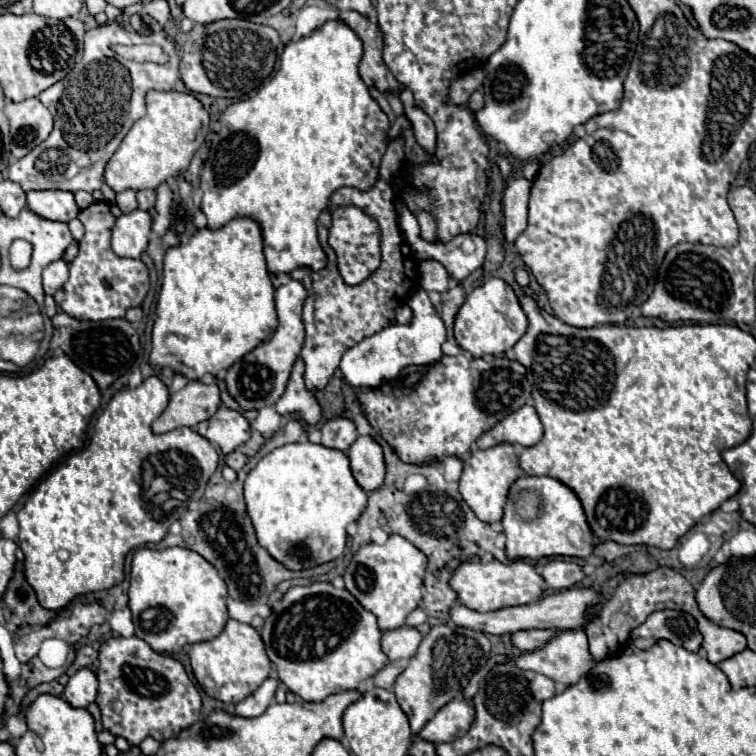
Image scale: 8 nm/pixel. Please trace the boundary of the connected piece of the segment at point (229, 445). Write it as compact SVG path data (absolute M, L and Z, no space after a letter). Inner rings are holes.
M221 406L209 420L197 426L197 432L219 446L223 454L229 454L251 438L251 424L241 412Z

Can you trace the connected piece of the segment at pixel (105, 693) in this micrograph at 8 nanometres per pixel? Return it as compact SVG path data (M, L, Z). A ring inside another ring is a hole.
M113 636L101 644L97 678L97 704L103 714L105 730L127 738L133 746L139 746L147 736L163 742L199 720L201 694L187 676L183 664L151 650L149 644L137 636Z

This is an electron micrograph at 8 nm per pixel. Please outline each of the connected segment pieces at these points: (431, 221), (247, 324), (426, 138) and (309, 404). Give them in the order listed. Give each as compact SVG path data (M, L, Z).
M419 210L417 212L417 220L419 220L419 226L421 226L421 238L427 240L427 242L437 242L437 220L431 212L427 210Z
M233 218L217 230L197 230L189 244L169 248L165 252L163 284L157 300L149 362L153 366L171 366L175 372L199 380L203 374L217 376L219 370L227 370L233 362L241 360L241 356L267 340L277 328L277 314L273 302L275 288L265 270L261 226L253 218Z
M403 88L399 98L401 98L403 106L405 106L405 116L413 124L413 132L415 132L415 138L417 138L419 146L427 154L433 156L435 154L435 144L437 144L437 134L435 134L433 120L419 106L415 106L415 100L413 100L413 94L409 92L409 88Z
M299 358L295 362L295 366L293 366L293 372L291 372L291 378L289 378L289 384L287 384L287 390L277 400L275 410L279 414L283 414L283 416L285 414L299 414L301 420L307 426L315 426L315 424L321 422L323 414L321 414L321 406L319 406L315 394L303 382L303 372L305 372L305 364Z

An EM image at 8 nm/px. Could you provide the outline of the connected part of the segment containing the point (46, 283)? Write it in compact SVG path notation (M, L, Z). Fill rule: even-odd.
M57 260L53 264L49 264L45 270L43 270L43 288L45 288L45 294L53 296L69 278L69 268L67 268L67 262L65 260Z

